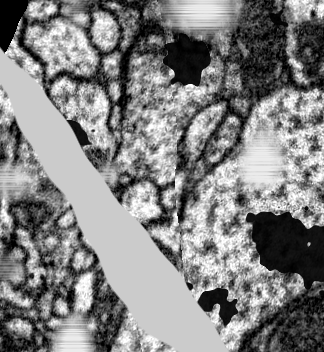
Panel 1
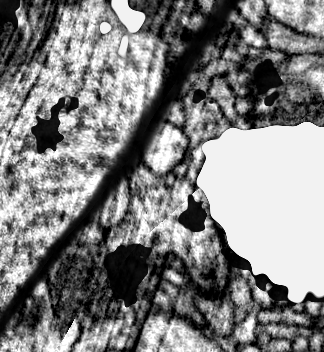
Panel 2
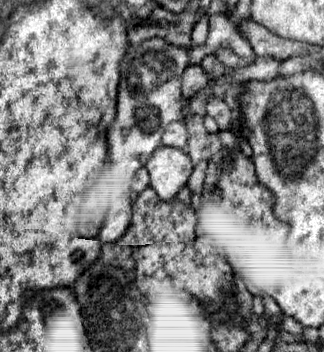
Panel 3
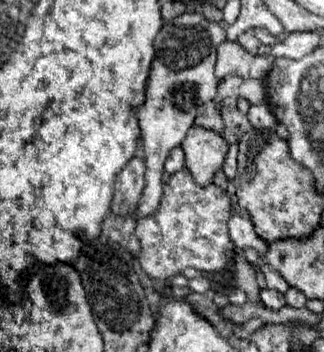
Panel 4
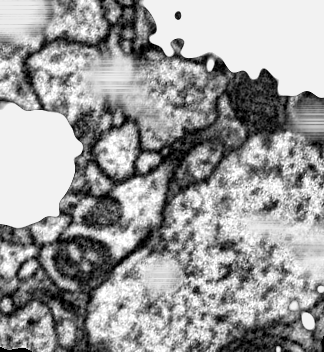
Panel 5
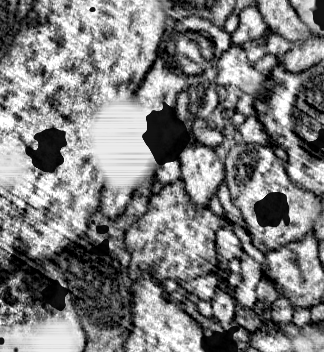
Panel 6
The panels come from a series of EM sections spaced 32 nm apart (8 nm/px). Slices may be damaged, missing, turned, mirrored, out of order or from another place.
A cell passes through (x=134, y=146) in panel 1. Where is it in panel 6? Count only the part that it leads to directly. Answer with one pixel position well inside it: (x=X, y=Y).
(x=177, y=241)

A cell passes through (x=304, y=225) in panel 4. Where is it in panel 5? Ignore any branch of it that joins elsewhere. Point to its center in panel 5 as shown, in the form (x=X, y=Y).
(x=67, y=76)

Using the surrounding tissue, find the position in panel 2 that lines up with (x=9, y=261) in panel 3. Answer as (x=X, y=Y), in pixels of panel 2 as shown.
(x=8, y=256)

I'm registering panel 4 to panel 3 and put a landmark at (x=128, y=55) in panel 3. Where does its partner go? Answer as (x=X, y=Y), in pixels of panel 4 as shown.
(x=161, y=34)

